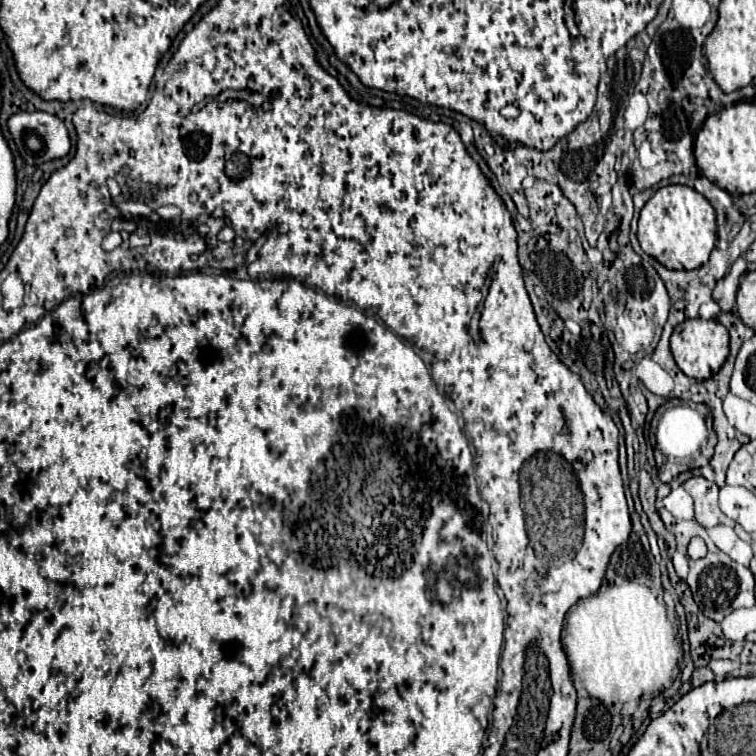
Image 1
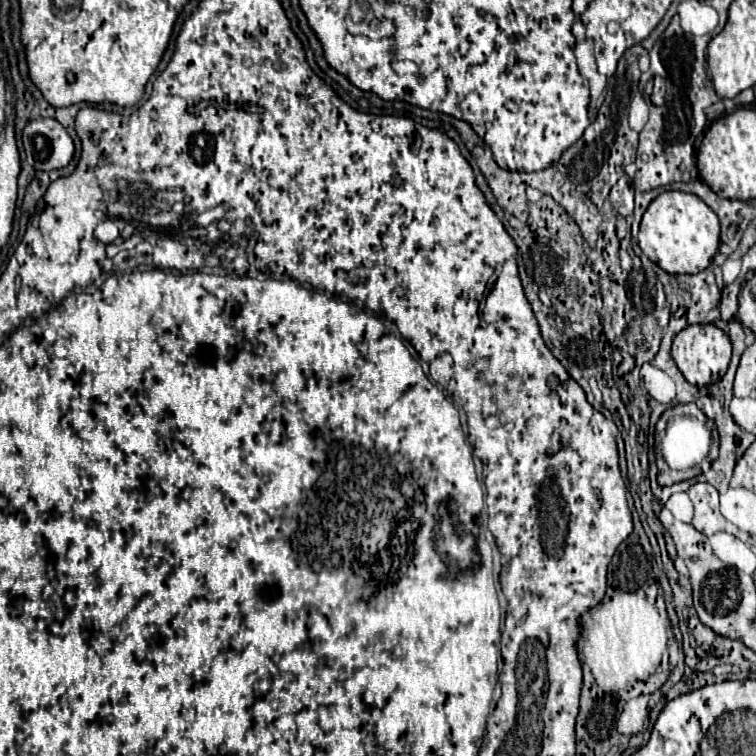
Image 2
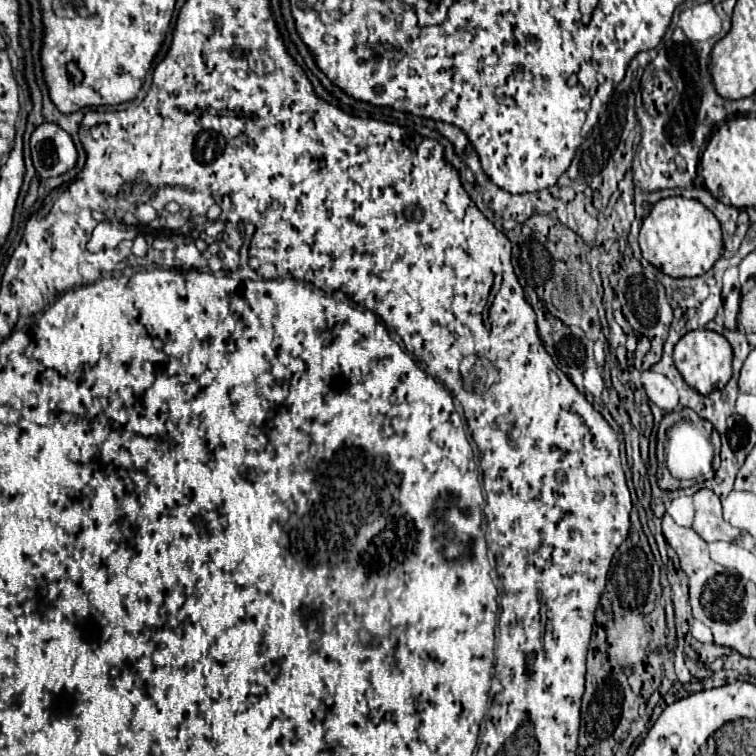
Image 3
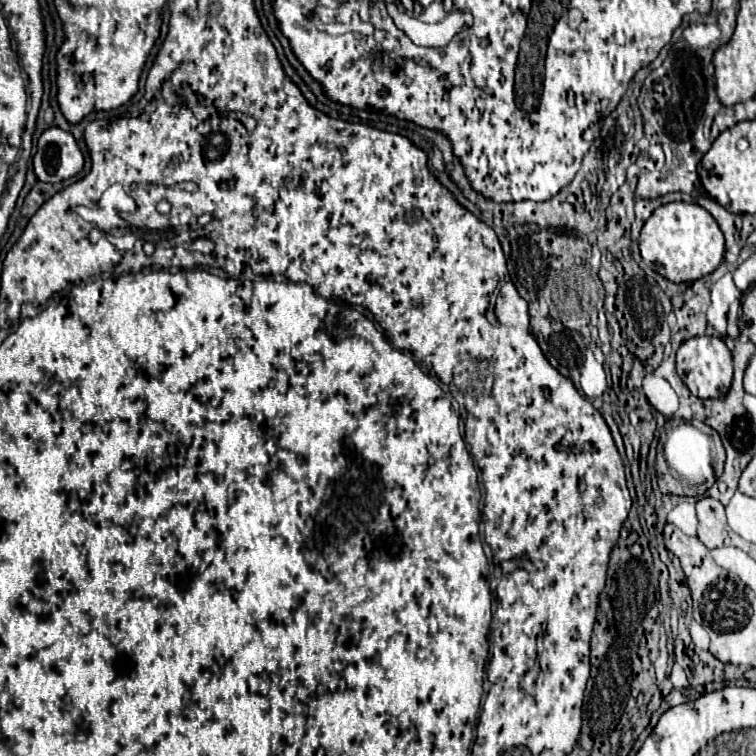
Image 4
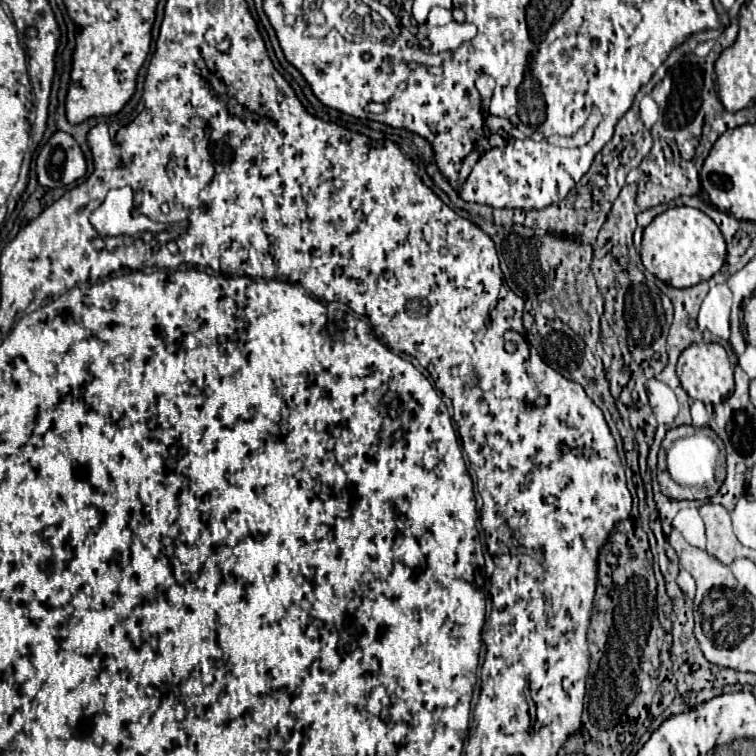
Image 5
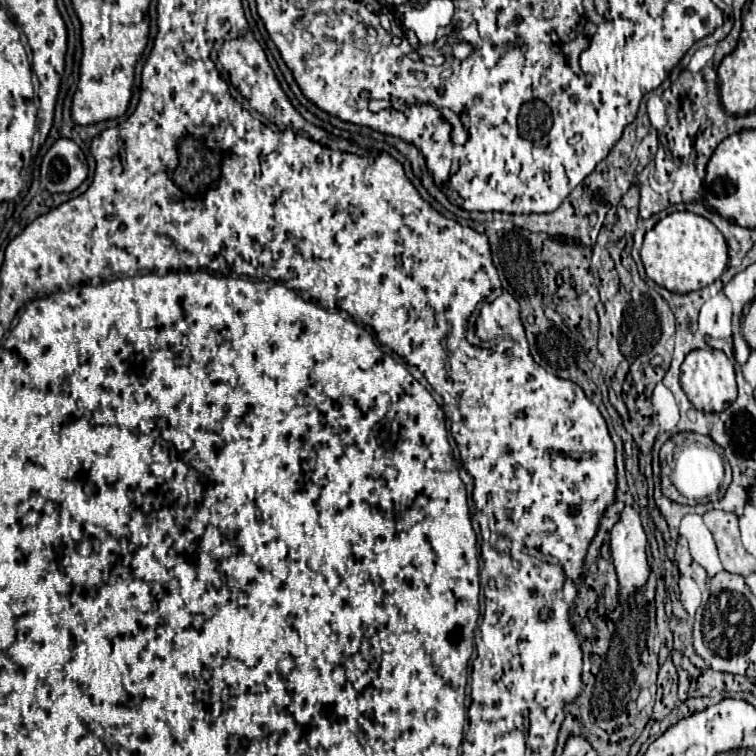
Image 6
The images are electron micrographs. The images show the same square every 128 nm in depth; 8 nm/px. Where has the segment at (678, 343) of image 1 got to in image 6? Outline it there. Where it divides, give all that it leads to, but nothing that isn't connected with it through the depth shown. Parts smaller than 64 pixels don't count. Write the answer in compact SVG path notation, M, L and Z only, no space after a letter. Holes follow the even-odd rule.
M704 348L704 350L692 350L686 354L682 366L680 366L680 384L686 392L688 400L694 404L694 408L704 412L722 412L736 400L736 380L734 380L734 366L726 358L722 350Z

